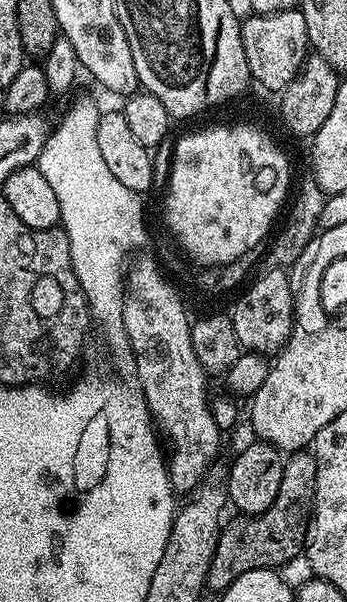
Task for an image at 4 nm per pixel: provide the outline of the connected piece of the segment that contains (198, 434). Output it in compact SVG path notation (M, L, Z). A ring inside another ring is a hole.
M134 256L127 265L125 307L123 309L123 325L127 331L131 358L133 357L134 363L137 364L135 381L145 397L152 424L167 446L170 486L174 494L189 495L208 478L205 476L208 475L209 468L212 467L213 460L216 459L217 452L221 449L223 430L215 423L209 410L211 392L209 393L208 387L205 386L205 380L207 380L205 368L199 363L195 355L195 347L191 343L191 331L193 330L191 316L189 317L188 311L185 310L185 305L181 302L176 287L165 278L164 271L157 266L156 259L136 257Z

